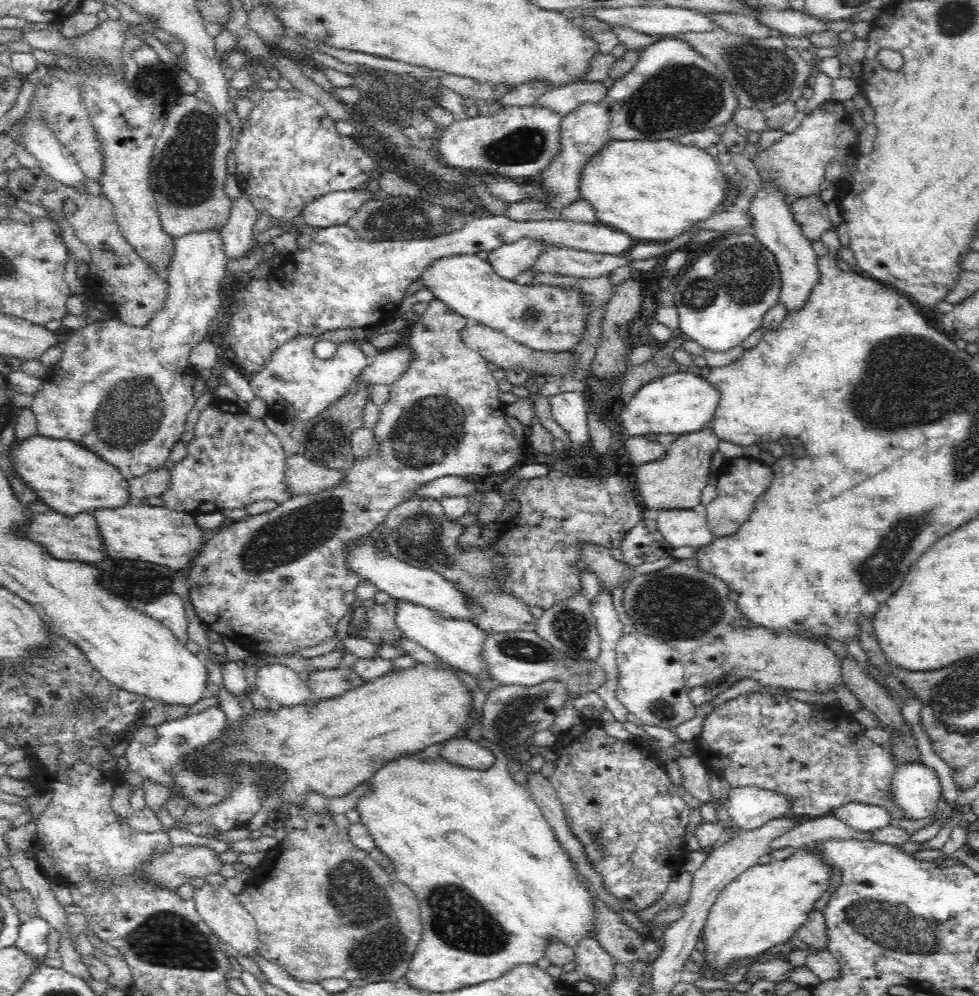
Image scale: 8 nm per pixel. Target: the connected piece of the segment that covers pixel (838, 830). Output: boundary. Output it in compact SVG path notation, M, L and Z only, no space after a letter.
M832 815L822 816L815 819L804 819L794 828L786 830L784 834L776 836L770 844L766 853L770 854L773 850L780 850L790 847L793 851L800 850L804 845L810 844L816 840L822 840L823 837L854 836L858 840L870 839L868 832L856 832L852 827L846 826L844 821L837 820Z

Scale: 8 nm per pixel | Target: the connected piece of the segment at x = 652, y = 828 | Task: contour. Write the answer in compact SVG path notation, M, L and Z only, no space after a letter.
M583 718L580 723L570 727L566 732L562 732L554 750L556 755L558 755L558 759L556 761L556 769L554 774L550 776L549 782L556 789L557 798L562 806L563 816L566 823L568 823L570 834L578 839L580 845L582 845L582 855L586 856L586 863L598 874L599 879L602 880L602 890L606 891L606 894L610 895L610 898L614 899L614 902L618 903L618 907L622 907L622 911L634 913L649 905L653 905L662 898L664 891L670 886L670 880L673 880L674 876L682 872L685 862L684 858L687 853L685 850L684 834L686 834L686 827L688 826L689 815L691 814L688 804L679 796L677 789L668 780L665 762L660 762L658 753L653 749L649 750L644 747L638 738L634 740L622 740L609 736L602 724L600 725L598 722L589 723L587 718Z

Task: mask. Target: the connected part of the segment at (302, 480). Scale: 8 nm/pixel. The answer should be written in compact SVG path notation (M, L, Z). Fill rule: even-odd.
M300 453L288 455L284 467L282 486L290 496L322 492L342 476L342 471L314 464Z

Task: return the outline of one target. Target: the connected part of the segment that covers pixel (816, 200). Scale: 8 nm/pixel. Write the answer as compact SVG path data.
M819 194L799 197L791 208L802 232L811 242L821 240L821 236L832 228L827 203L820 199Z

